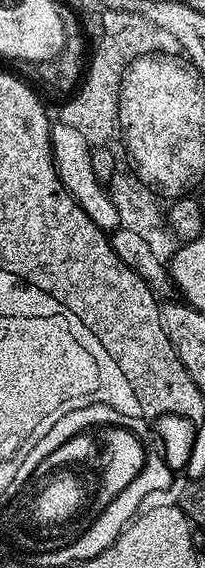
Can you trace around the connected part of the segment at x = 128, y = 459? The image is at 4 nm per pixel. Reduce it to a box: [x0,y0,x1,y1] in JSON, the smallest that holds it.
[38,423,148,511]

